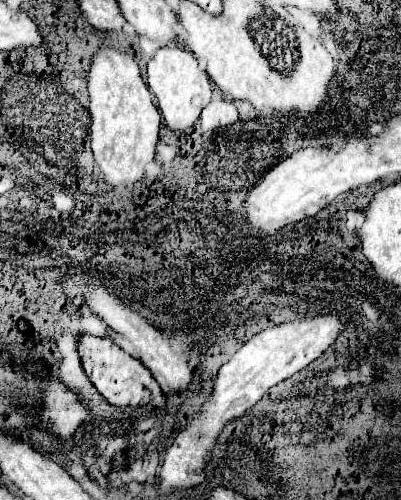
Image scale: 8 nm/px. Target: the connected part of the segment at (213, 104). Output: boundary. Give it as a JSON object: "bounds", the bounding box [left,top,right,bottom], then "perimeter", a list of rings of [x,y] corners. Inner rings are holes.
{"bounds":[201,98,237,132],"perimeter":[[[215,98],[203,108],[201,118],[203,118],[203,132],[211,132],[215,128],[237,122],[237,106],[231,100]]]}

